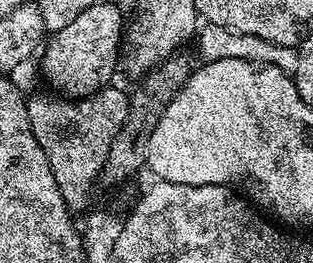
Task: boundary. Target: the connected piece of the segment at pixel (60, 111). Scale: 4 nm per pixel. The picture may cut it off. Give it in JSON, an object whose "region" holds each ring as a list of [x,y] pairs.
{"region":[[[111,84],[77,100],[63,100],[50,92],[31,93],[27,97],[32,136],[36,136],[36,144],[44,148],[56,188],[60,188],[60,196],[64,196],[64,204],[71,212],[85,211],[91,205],[86,190],[93,188],[94,181],[99,181],[106,157],[110,155],[112,140],[116,140],[116,132],[120,132],[120,128],[124,128],[124,120],[128,120],[131,95],[117,90],[116,86]]]}

